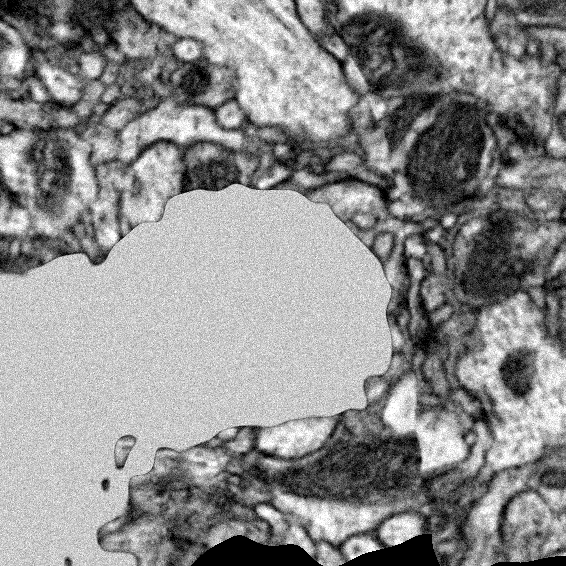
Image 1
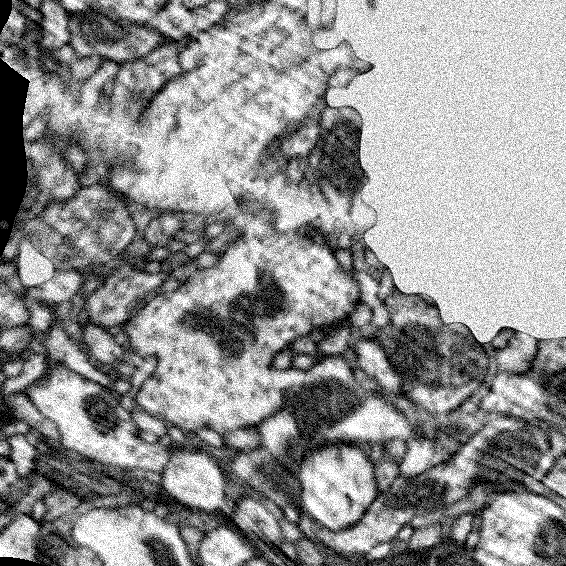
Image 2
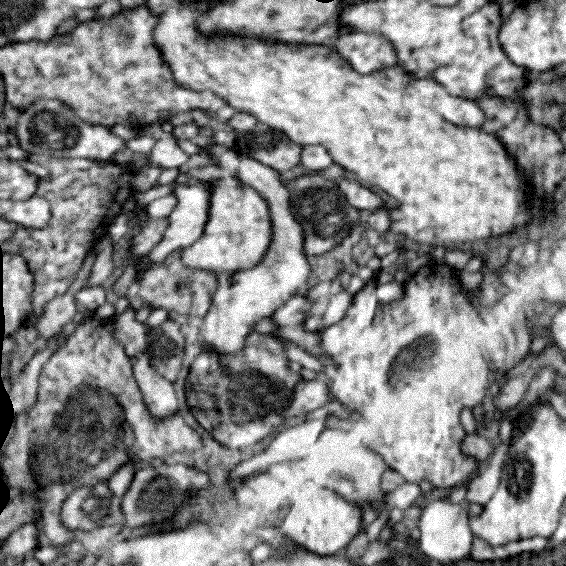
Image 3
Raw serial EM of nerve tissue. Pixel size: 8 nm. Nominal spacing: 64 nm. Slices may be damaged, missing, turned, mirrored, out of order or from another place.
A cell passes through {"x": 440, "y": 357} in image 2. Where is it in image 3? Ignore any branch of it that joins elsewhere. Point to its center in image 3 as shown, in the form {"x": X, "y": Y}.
{"x": 223, "y": 396}

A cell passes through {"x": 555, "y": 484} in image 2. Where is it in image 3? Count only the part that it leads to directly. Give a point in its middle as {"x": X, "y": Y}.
{"x": 91, "y": 409}

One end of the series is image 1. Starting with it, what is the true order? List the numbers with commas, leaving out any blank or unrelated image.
1, 3, 2

